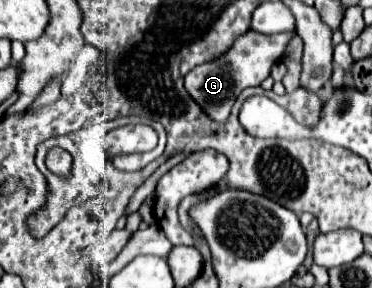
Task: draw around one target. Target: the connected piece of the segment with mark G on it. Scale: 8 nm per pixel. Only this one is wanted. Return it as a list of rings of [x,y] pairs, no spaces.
[[[251,30],[251,32],[243,34],[241,40],[235,40],[229,54],[209,62],[209,64],[197,66],[185,76],[187,92],[213,120],[227,120],[229,110],[231,110],[235,98],[241,94],[241,90],[247,86],[259,86],[269,76],[271,66],[281,58],[283,48],[287,46],[287,40],[291,36],[293,36],[293,32],[265,36],[265,34]]]

